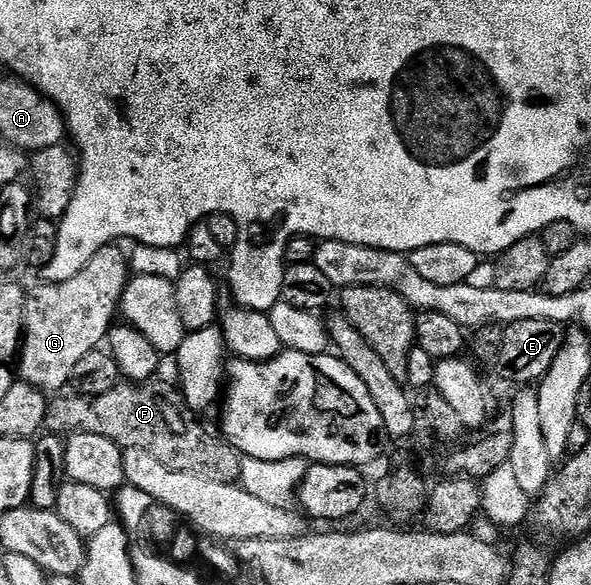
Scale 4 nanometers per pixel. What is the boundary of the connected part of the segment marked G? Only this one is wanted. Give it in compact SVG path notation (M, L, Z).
M120 247L100 248L95 258L91 258L91 262L87 262L87 266L83 266L75 278L67 278L67 282L58 284L38 283L38 288L26 295L23 343L19 348L19 376L24 383L46 394L60 393L64 389L61 387L69 384L69 375L71 370L75 370L75 365L84 356L102 347L121 307L123 290L131 279L130 257L117 248Z

